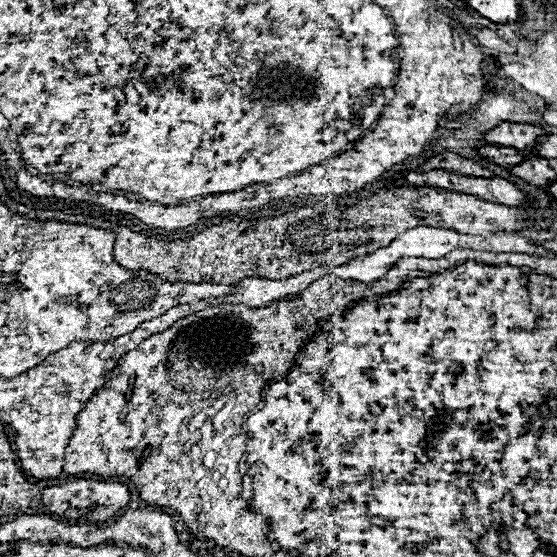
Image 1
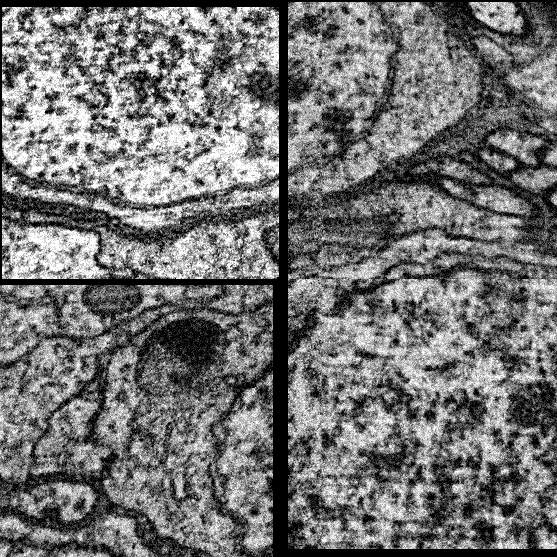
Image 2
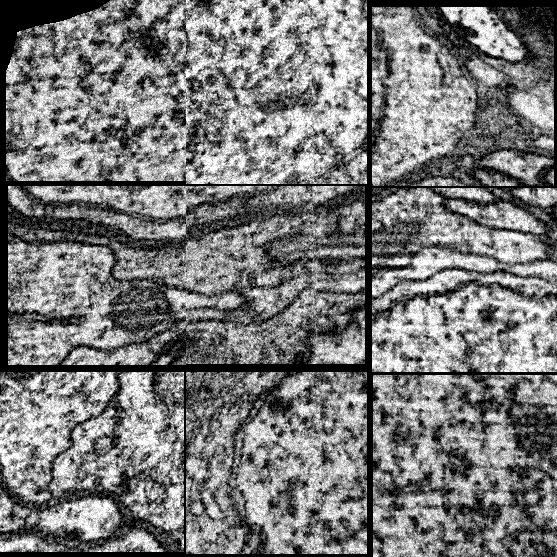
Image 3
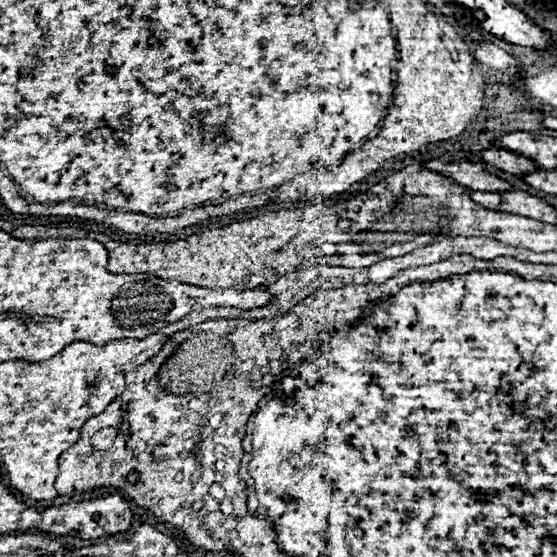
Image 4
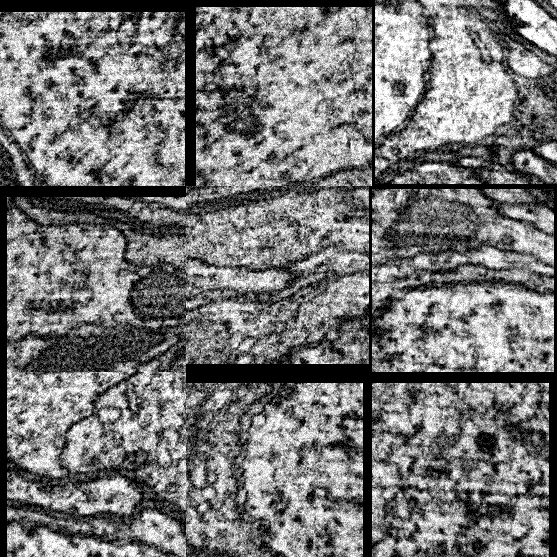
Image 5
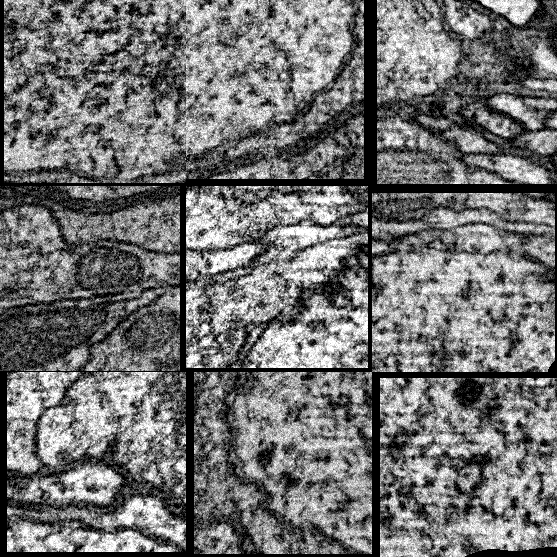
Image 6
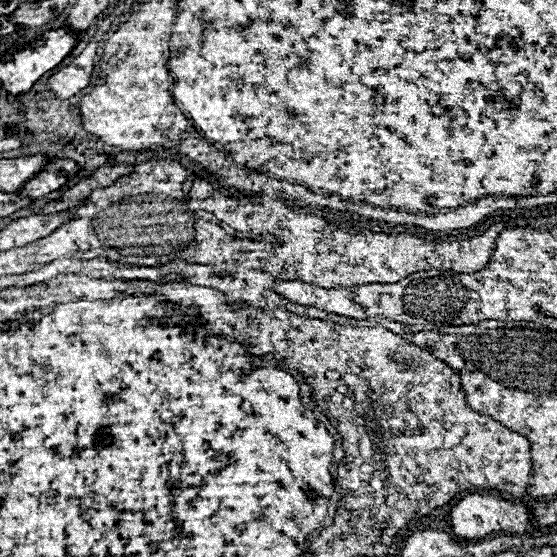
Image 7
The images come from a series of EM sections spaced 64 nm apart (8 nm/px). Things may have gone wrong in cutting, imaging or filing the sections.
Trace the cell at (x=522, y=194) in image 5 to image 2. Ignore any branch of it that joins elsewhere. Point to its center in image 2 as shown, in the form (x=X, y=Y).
(x=444, y=167)

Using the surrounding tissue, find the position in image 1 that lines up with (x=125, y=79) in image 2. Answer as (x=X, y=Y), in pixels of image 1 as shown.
(x=139, y=79)

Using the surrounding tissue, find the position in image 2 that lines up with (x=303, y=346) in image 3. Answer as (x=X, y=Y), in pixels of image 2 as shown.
(x=308, y=326)

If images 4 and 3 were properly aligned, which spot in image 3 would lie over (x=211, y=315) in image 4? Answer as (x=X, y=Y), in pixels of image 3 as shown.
(x=203, y=319)

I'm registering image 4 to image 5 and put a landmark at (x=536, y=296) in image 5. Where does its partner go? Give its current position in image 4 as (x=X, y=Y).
(x=530, y=284)

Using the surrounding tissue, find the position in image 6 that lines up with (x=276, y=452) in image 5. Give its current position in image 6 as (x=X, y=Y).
(x=260, y=411)

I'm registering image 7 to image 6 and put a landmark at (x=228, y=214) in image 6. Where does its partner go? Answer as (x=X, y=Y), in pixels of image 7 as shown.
(x=319, y=253)

